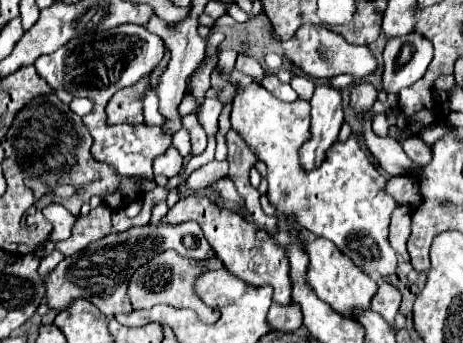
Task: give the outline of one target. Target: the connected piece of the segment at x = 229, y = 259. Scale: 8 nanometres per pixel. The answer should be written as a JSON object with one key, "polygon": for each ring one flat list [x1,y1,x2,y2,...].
{"polygon":[[188,196,178,200,168,214,164,216,164,222,168,224,184,224,184,222,198,222,206,240,210,244,222,242,222,250,214,250,216,258,222,262,222,266,236,278,244,280,250,286,272,286,274,294,272,300,276,304,290,304,290,278,288,278,288,260,284,256,284,248,274,242,274,238,260,228,254,228,248,224,242,216,230,210,214,208,214,204,206,196]]}

